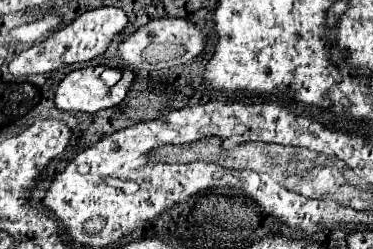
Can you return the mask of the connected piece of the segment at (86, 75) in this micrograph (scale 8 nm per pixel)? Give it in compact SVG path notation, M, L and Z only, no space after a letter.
M84 67L70 71L58 85L54 95L54 105L60 111L84 111L84 113L96 113L100 109L108 109L118 105L132 79L134 73L130 69L124 69L122 79L114 87L106 87L100 81L100 73L106 67Z

